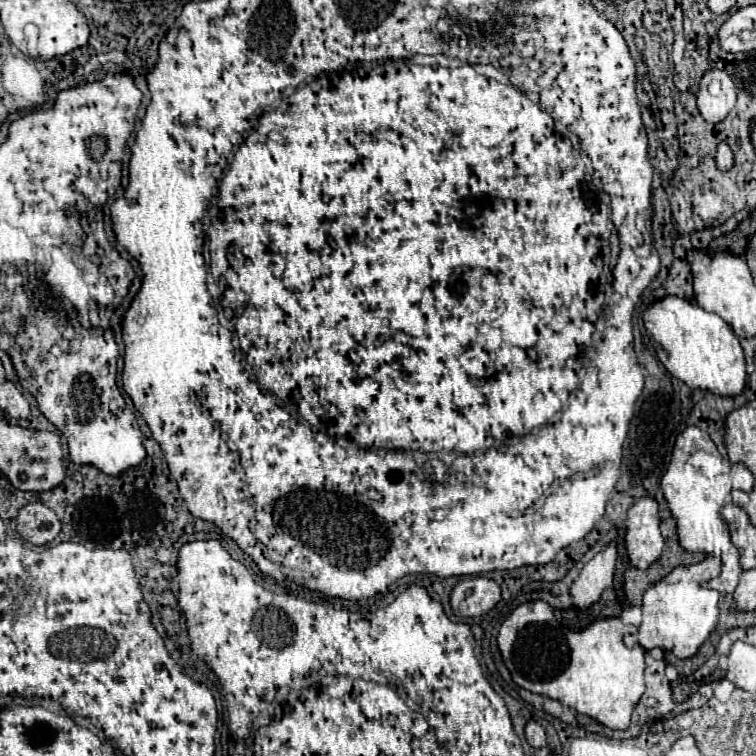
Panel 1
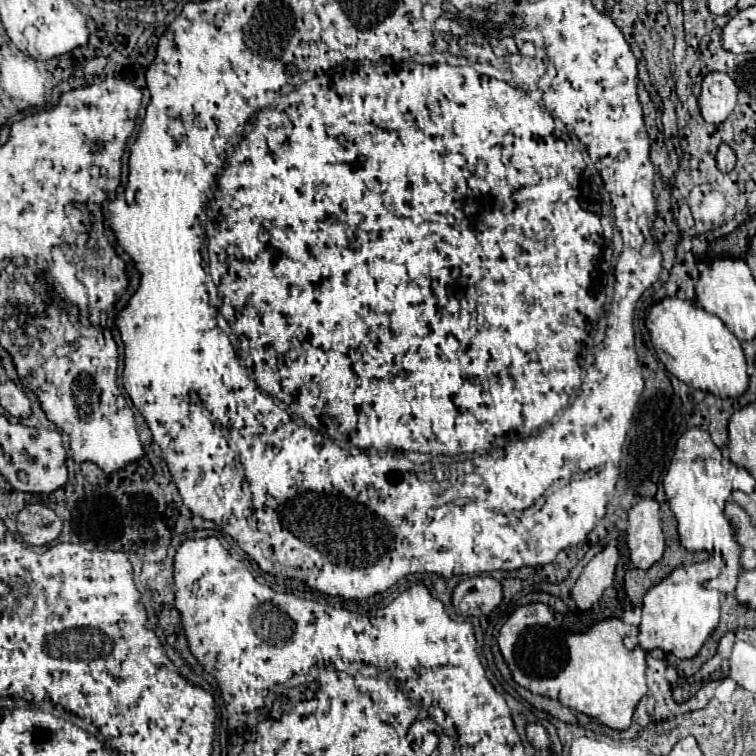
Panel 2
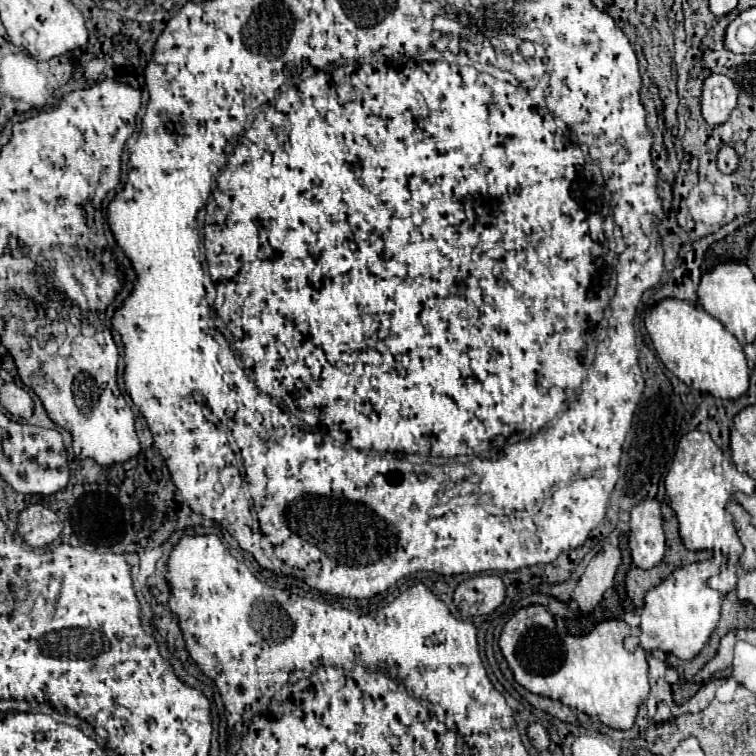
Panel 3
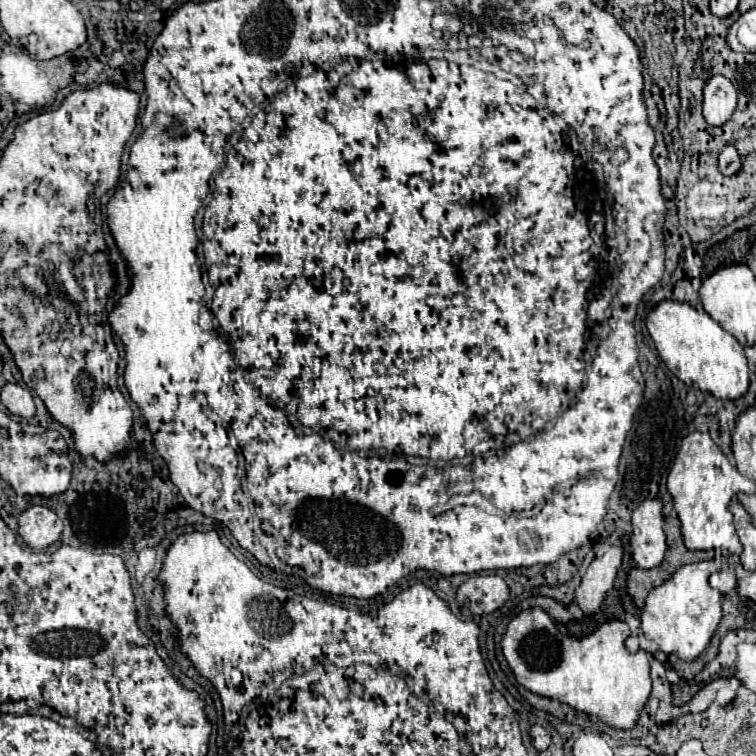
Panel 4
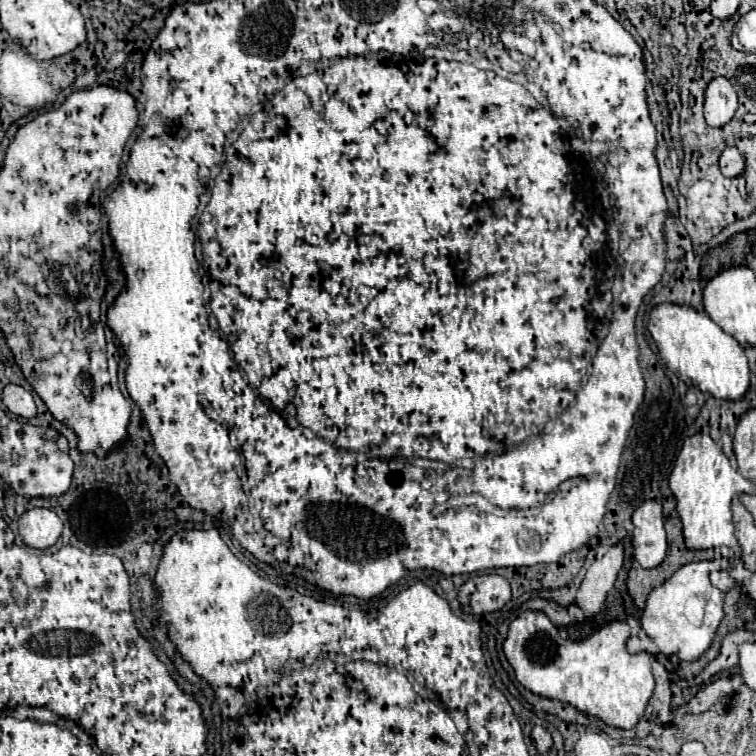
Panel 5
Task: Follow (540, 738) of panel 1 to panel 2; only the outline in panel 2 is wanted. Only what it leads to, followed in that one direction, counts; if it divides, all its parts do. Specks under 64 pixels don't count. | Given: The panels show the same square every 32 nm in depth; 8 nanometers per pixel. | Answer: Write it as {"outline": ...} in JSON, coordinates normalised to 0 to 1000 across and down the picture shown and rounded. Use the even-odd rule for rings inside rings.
{"outline":[[[698,958],[696,963],[696,974],[698,974],[698,981],[706,987],[706,989],[722,989],[725,987],[725,971],[720,966],[717,958]]]}

